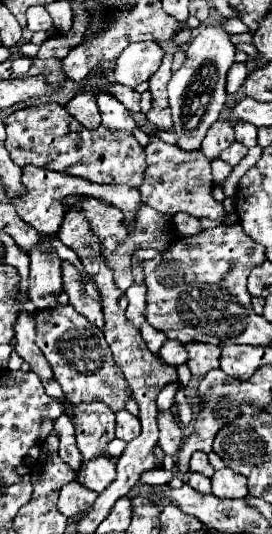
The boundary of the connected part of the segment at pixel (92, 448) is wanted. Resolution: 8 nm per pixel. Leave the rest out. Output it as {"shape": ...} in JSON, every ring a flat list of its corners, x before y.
{"shape":[[97,400,73,406,71,422,83,458,89,460,97,454,107,454,107,442,115,438,115,414,105,402]]}

